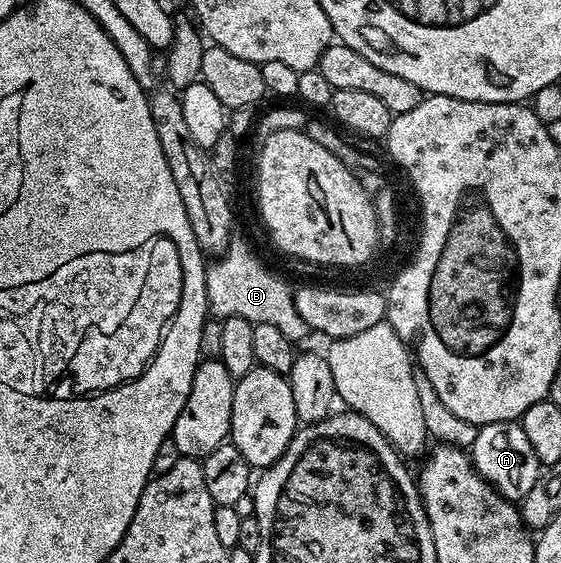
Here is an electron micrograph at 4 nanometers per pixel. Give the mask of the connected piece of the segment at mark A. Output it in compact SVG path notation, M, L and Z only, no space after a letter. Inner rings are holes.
M502 421L478 426L476 441L469 448L475 470L496 489L506 501L522 502L535 485L540 484L541 464L529 444L519 421Z

